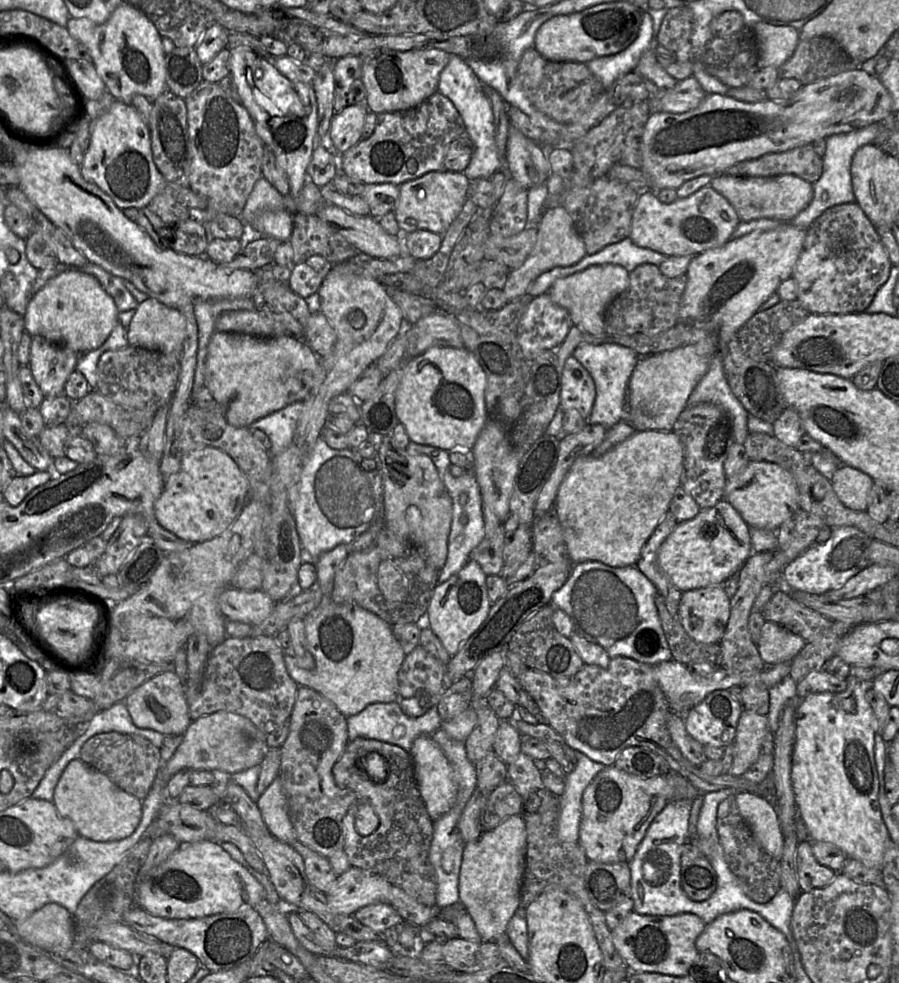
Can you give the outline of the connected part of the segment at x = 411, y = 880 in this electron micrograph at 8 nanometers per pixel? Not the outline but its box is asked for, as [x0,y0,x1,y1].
[332,738,435,905]

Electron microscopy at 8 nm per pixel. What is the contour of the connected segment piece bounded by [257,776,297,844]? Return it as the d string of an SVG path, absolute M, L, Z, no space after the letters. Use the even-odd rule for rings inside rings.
M278 776L260 795L257 805L265 825L276 839L286 844L297 841L296 832L288 815L285 793Z

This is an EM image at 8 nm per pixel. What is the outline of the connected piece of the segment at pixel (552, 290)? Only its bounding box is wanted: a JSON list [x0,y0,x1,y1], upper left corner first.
[548,264,629,337]

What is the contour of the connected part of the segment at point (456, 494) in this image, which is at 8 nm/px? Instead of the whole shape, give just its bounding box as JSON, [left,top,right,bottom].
[405,444,486,585]

